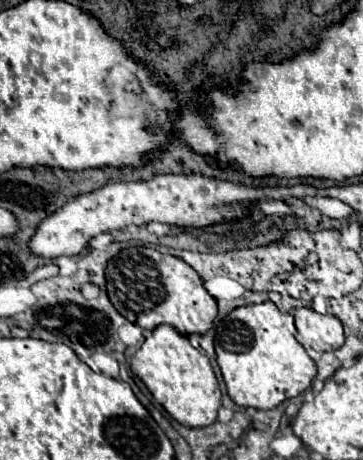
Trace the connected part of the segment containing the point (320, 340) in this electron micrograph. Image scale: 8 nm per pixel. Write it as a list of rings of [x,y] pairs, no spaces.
[[[297,308],[293,316],[295,338],[306,350],[327,352],[343,346],[343,324],[337,316],[317,314],[313,308]]]

